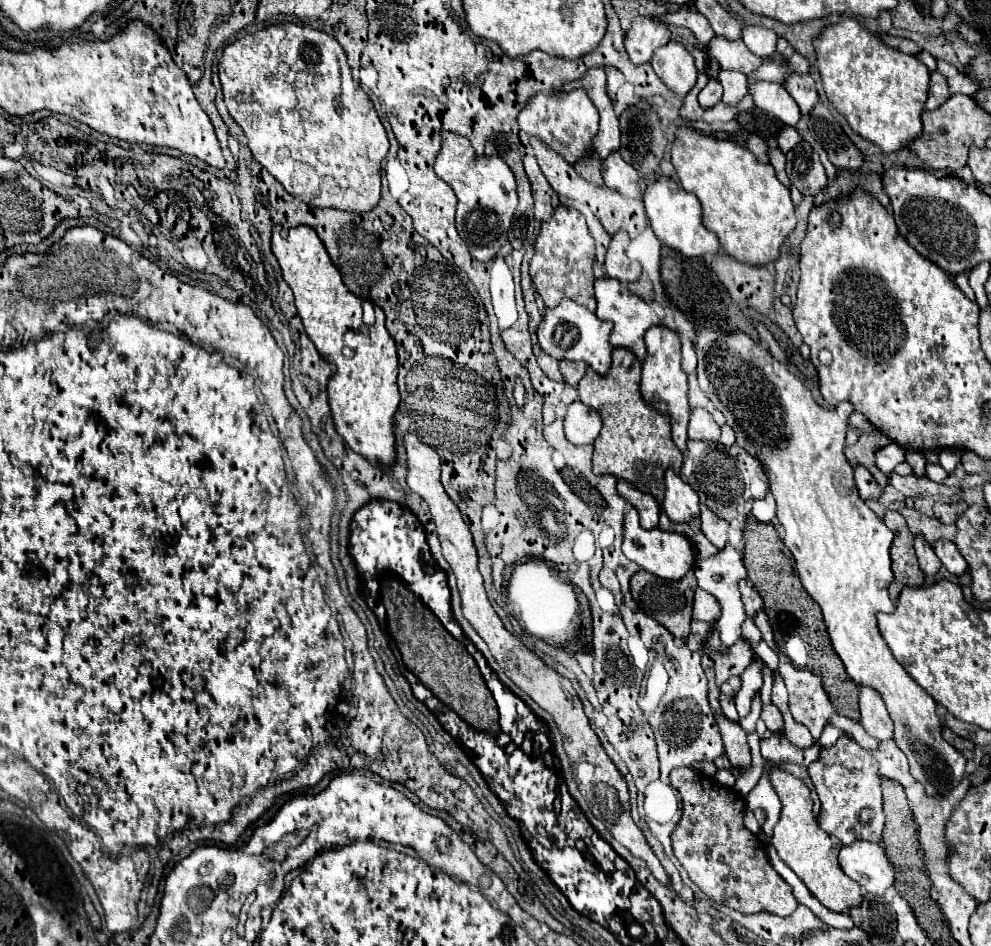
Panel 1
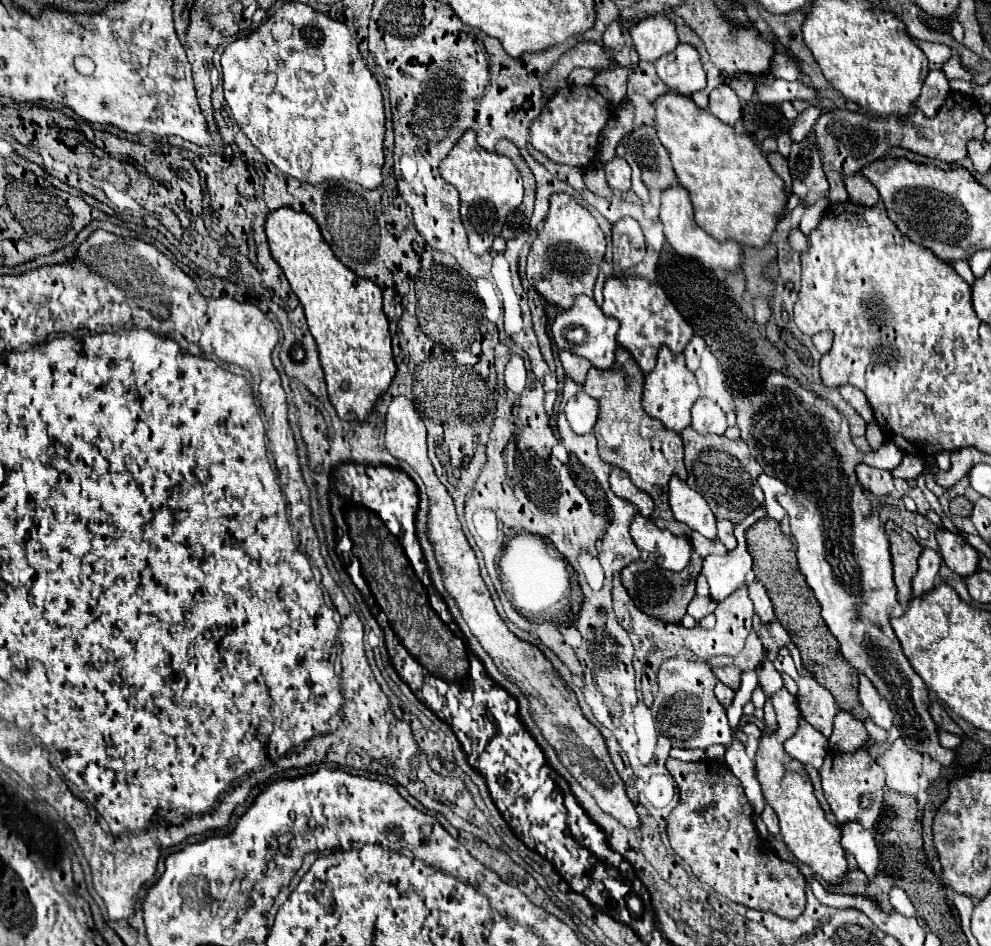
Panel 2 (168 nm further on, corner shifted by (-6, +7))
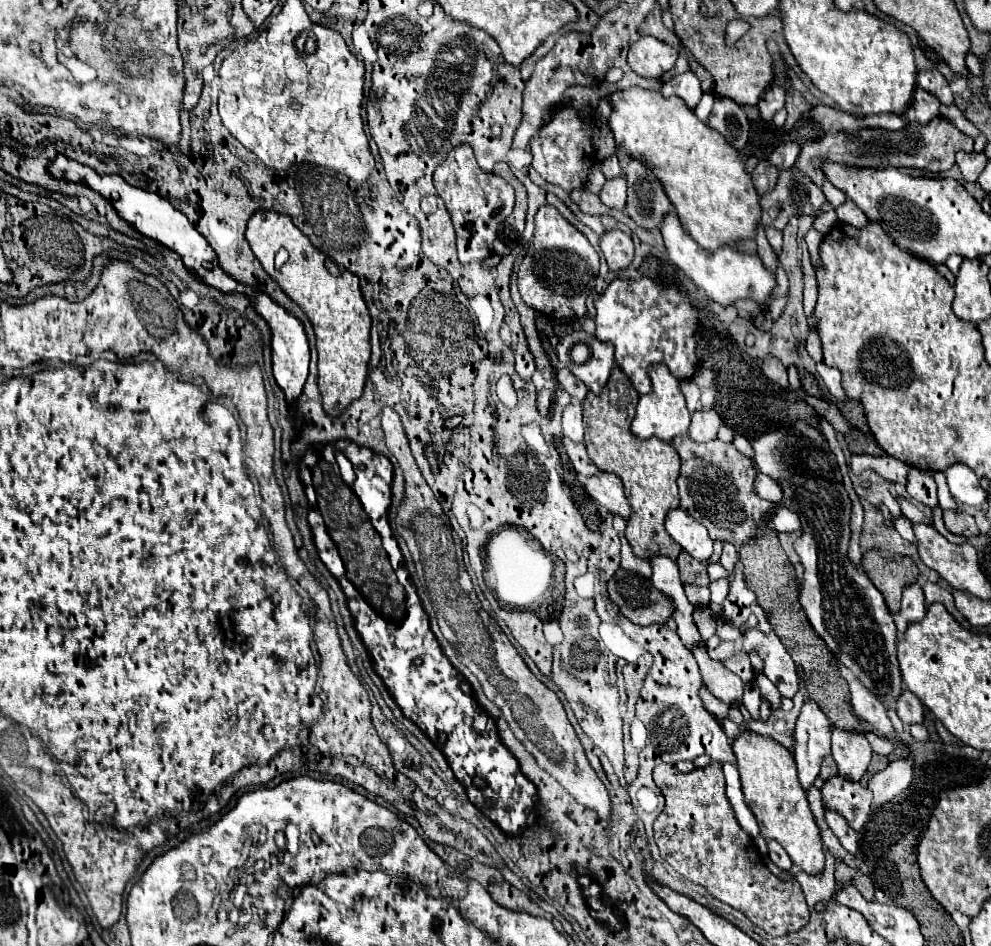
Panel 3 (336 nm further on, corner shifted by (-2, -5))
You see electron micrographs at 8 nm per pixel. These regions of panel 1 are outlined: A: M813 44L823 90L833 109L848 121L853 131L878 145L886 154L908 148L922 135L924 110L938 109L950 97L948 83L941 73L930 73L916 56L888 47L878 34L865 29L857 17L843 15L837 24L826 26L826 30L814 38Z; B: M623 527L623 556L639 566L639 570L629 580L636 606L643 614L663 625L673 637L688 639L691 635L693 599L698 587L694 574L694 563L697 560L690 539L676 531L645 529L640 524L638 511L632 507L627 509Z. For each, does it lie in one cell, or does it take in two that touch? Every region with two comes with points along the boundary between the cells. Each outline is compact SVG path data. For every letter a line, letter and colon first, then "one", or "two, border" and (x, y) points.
A: two, border (930, 73), (924, 103), (925, 109)
B: two, border (639, 568), (643, 568), (653, 575), (668, 580), (678, 580), (689, 570), (693, 570)

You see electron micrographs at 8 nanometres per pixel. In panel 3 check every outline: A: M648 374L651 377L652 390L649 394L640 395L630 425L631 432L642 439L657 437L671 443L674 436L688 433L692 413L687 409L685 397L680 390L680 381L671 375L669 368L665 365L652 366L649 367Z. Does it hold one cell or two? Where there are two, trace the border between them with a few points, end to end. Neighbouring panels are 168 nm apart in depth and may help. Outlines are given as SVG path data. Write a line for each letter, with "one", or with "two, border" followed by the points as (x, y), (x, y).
A: one

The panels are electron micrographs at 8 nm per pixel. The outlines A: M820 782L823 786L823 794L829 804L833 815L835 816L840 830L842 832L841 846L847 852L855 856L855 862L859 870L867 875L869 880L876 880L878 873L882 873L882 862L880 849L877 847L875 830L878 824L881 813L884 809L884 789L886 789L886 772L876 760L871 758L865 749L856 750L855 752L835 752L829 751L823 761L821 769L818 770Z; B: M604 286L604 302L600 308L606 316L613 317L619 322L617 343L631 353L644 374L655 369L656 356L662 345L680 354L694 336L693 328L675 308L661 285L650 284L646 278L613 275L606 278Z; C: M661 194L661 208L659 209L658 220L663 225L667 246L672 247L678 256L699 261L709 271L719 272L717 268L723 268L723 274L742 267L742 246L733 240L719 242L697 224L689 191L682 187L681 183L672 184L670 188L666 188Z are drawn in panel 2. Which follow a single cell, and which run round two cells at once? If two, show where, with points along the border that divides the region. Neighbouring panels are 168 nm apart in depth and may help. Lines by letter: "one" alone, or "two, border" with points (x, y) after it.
A: two, border (839, 826), (848, 821), (856, 821), (862, 827), (872, 831)
B: one
C: one

